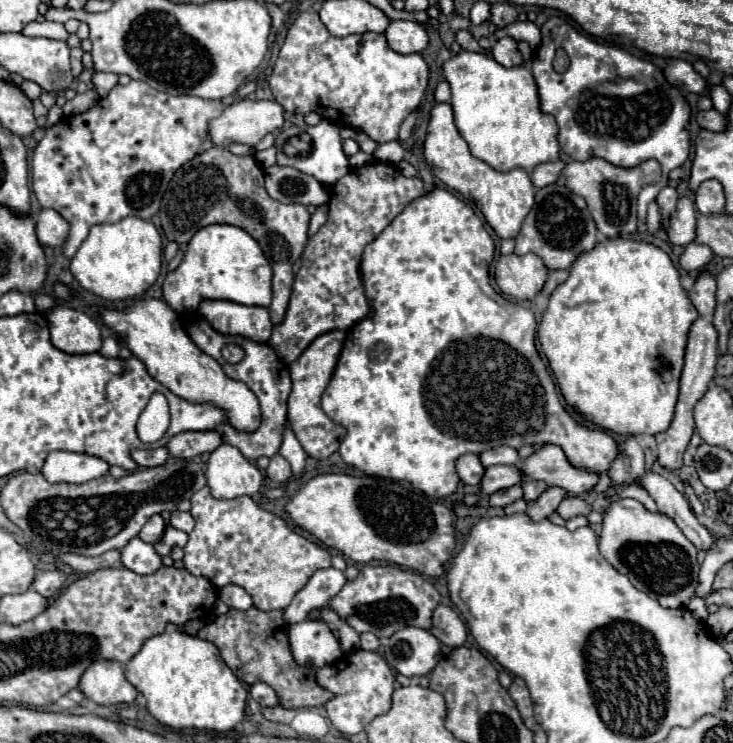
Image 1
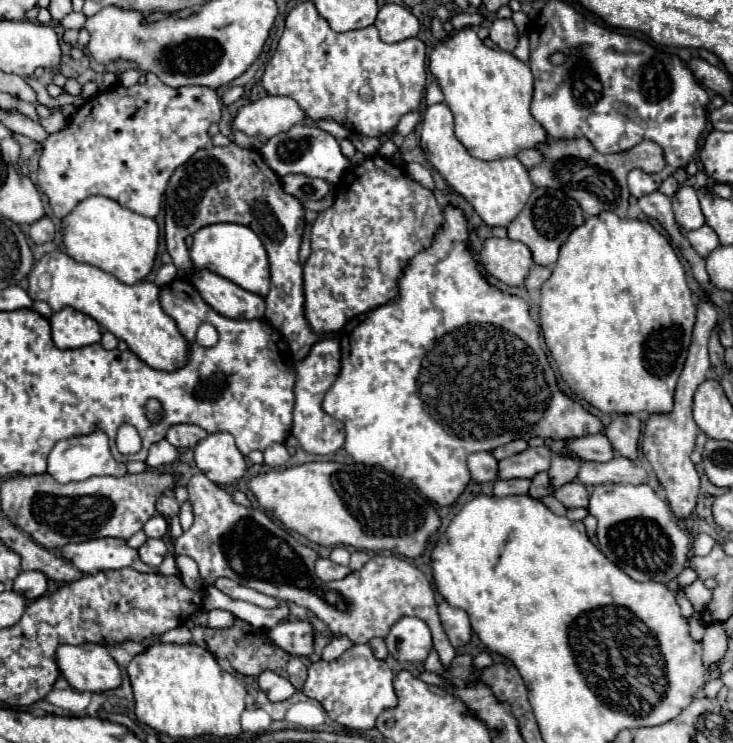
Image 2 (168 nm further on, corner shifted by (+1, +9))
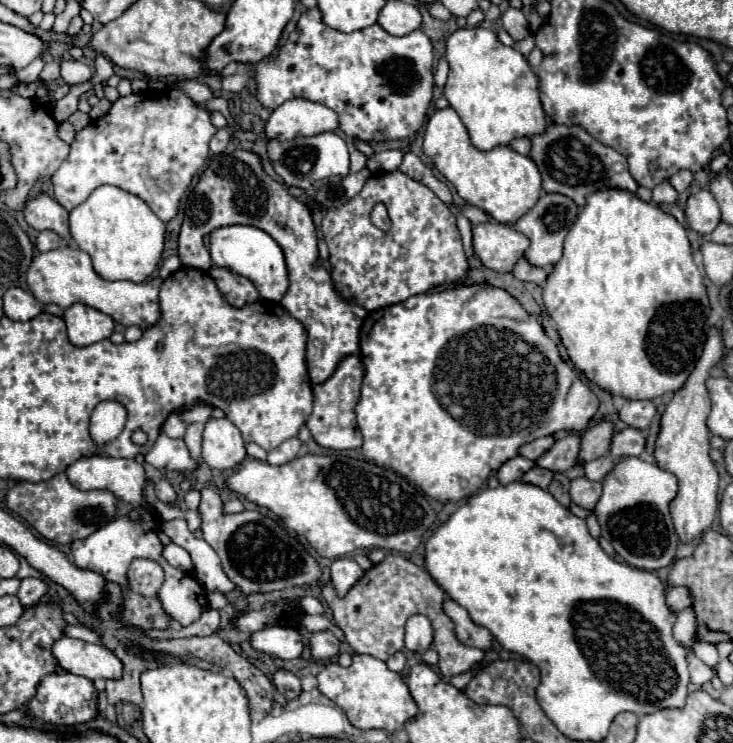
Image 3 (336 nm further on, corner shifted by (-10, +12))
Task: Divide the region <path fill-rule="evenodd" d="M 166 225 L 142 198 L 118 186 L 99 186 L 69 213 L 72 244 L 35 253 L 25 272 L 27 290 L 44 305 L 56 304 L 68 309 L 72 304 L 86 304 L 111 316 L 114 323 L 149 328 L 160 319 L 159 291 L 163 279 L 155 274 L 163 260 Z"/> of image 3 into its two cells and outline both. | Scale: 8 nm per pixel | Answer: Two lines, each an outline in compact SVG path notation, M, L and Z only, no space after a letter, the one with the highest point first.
M107 184L96 188L86 201L78 204L69 213L69 230L72 244L90 255L98 276L109 282L128 280L140 284L153 277L163 260L166 225L142 198L122 190L118 186Z
M60 245L49 252L36 252L25 272L27 290L42 304L56 304L68 309L72 304L86 304L112 317L126 327L149 328L160 319L159 291L163 279L154 275L140 284L128 280L106 281L94 270L90 255L74 246Z

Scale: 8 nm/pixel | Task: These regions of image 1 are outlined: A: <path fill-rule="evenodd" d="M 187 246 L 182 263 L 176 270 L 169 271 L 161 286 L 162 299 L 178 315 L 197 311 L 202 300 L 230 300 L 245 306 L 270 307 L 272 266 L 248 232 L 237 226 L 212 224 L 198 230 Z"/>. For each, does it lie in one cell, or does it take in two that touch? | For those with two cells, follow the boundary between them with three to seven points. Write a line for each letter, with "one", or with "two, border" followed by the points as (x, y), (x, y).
A: one

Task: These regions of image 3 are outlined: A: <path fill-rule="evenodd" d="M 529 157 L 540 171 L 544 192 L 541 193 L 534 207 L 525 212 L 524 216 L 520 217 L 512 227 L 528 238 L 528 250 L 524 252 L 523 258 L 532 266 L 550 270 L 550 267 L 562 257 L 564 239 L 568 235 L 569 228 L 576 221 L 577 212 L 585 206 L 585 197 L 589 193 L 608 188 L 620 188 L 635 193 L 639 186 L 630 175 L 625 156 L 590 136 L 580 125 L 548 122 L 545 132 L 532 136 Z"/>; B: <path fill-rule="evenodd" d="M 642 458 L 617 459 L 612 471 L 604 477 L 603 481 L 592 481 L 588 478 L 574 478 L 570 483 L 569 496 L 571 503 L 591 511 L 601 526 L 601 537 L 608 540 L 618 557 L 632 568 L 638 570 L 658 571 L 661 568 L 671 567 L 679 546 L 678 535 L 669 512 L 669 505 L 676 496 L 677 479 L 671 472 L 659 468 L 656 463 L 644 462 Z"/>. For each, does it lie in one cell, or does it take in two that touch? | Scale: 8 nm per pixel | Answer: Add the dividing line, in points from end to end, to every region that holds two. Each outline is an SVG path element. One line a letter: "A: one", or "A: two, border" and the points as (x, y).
A: two, border (544, 192), (566, 195), (579, 208)
B: two, border (601, 481), (600, 495), (592, 511)

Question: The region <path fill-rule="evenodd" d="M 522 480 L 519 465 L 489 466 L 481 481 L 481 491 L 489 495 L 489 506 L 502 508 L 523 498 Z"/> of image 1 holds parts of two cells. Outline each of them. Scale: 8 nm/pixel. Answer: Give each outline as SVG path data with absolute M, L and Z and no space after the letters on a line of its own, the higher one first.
M496 465L486 468L481 481L483 495L492 495L498 490L521 485L523 473L519 465Z
M523 485L511 486L510 488L505 488L505 490L498 490L494 494L489 495L490 505L493 507L505 507L512 502L518 500L518 498L523 498Z

